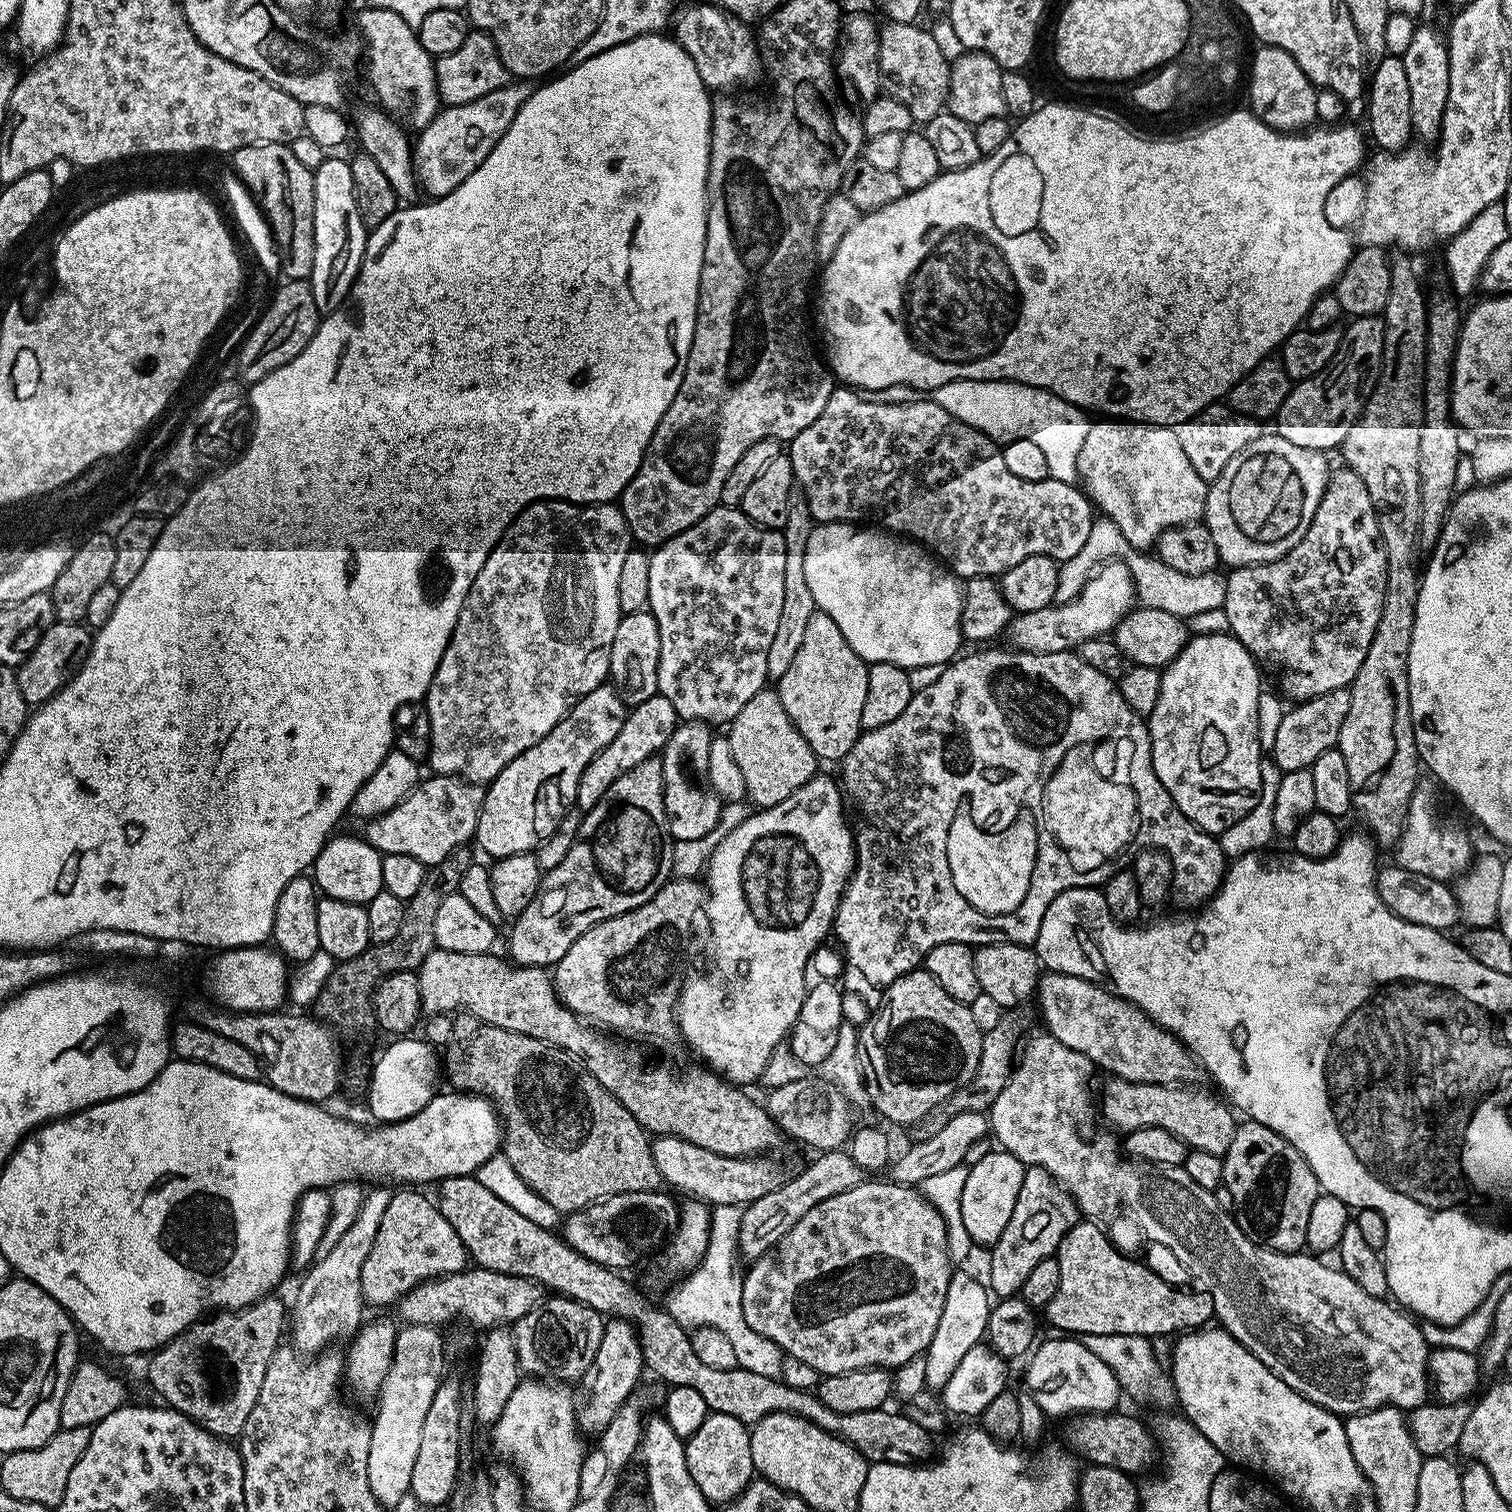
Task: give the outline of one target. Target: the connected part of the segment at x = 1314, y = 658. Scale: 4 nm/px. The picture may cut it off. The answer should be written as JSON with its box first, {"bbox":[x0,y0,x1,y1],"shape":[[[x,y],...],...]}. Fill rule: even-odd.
{"bbox":[1223,466,1386,702],"shape":[[[1340,466],[1337,472],[1335,469],[1331,473],[1328,489],[1324,492],[1322,502],[1318,502],[1318,510],[1314,514],[1306,534],[1302,534],[1302,542],[1298,542],[1298,546],[1294,546],[1294,550],[1290,550],[1274,562],[1231,569],[1227,573],[1224,585],[1226,586],[1226,598],[1223,610],[1229,619],[1229,633],[1240,640],[1242,646],[1246,646],[1246,650],[1252,653],[1257,661],[1264,663],[1265,660],[1266,663],[1280,668],[1280,676],[1284,679],[1284,692],[1292,699],[1292,702],[1313,700],[1322,694],[1330,694],[1330,690],[1348,688],[1352,685],[1358,670],[1362,670],[1362,662],[1366,662],[1366,650],[1370,650],[1370,642],[1374,642],[1374,630],[1378,630],[1378,618],[1382,614],[1386,594],[1386,550],[1380,541],[1374,502],[1370,502],[1362,478],[1358,478],[1358,474],[1354,474],[1354,470],[1347,466]]]}

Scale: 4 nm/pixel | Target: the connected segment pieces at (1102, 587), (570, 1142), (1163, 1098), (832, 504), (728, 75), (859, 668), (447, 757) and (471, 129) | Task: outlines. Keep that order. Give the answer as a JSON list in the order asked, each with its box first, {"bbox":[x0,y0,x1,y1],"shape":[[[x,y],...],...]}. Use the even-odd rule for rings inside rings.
[{"bbox":[1006,560,1136,652],"shape":[[[1113,560],[1097,568],[1084,584],[1084,589],[1070,602],[1057,602],[1042,610],[1030,610],[1013,615],[1012,621],[1008,624],[1006,640],[1017,652],[1070,652],[1079,649],[1080,644],[1090,638],[1107,637],[1118,627],[1120,619],[1132,611],[1136,599],[1136,583],[1132,581],[1132,572],[1128,569],[1127,563]]]},{"bbox":[442,1015,662,1214],"shape":[[[475,1015],[456,1016],[452,1037],[442,1052],[442,1072],[453,1089],[469,1094],[479,1090],[487,1094],[502,1125],[502,1155],[518,1170],[518,1178],[526,1182],[554,1210],[561,1214],[580,1212],[599,1200],[614,1194],[655,1192],[662,1181],[654,1166],[649,1133],[584,1068],[577,1057],[544,1040],[502,1030],[493,1024],[478,1023]]]},{"bbox":[1104,1078,1238,1158],"shape":[[[1117,1078],[1109,1081],[1104,1088],[1104,1116],[1109,1129],[1127,1134],[1146,1126],[1162,1126],[1162,1130],[1170,1130],[1170,1134],[1183,1140],[1189,1149],[1221,1158],[1230,1150],[1230,1138],[1234,1138],[1238,1120],[1219,1095],[1199,1092],[1196,1086],[1135,1084]]]},{"bbox":[786,386,1094,578],"shape":[[[848,386],[833,387],[830,402],[826,402],[826,410],[806,426],[787,445],[786,455],[792,463],[792,474],[799,491],[804,494],[804,501],[808,503],[808,513],[812,515],[816,524],[843,524],[845,522],[871,522],[881,529],[904,538],[911,538],[918,544],[924,545],[929,552],[935,554],[957,577],[991,576],[999,578],[1010,566],[1018,566],[1026,558],[1035,556],[1049,556],[1051,560],[1063,562],[1074,558],[1082,546],[1086,546],[1086,538],[1090,538],[1092,521],[1094,519],[1094,505],[1087,495],[1076,484],[1067,484],[1058,478],[1026,482],[1026,478],[1017,478],[1010,474],[1006,467],[1001,445],[986,434],[974,430],[974,426],[966,426],[954,414],[942,410],[930,398],[921,398],[914,402],[901,404],[883,404],[882,402],[866,402],[860,397],[859,391]]]},{"bbox":[674,3,762,94],"shape":[[[715,3],[688,4],[677,11],[674,16],[674,39],[694,58],[694,66],[698,66],[698,74],[702,82],[713,93],[732,94],[735,88],[743,84],[752,84],[762,76],[762,57],[760,45],[745,21],[731,16]]]},{"bbox":[778,611,868,761],"shape":[[[817,611],[810,614],[810,623],[806,626],[806,634],[802,638],[802,646],[798,646],[798,654],[794,654],[786,674],[778,682],[778,691],[782,707],[785,708],[790,722],[806,738],[810,750],[814,750],[817,761],[836,760],[843,761],[845,756],[856,744],[856,739],[862,735],[860,723],[862,722],[862,705],[866,703],[866,682],[868,681],[868,664],[854,654],[850,642],[842,638],[842,630],[838,630],[838,622],[830,618],[830,614]]]},{"bbox":[426,500,630,785],"shape":[[[540,500],[529,504],[516,516],[515,522],[504,532],[504,536],[494,546],[494,550],[486,558],[482,570],[478,570],[478,578],[474,578],[474,586],[470,586],[470,594],[466,594],[466,602],[462,602],[462,614],[458,614],[458,622],[454,626],[454,634],[450,634],[450,642],[442,654],[442,662],[438,662],[438,670],[434,670],[434,678],[428,687],[426,697],[426,715],[430,724],[429,752],[427,766],[438,776],[460,776],[463,780],[471,780],[474,784],[487,785],[518,754],[533,748],[568,711],[586,694],[601,687],[609,679],[610,646],[614,643],[614,634],[618,631],[618,622],[622,615],[618,606],[618,578],[622,575],[622,561],[630,551],[630,533],[624,521],[624,513],[615,503],[606,504],[572,504],[569,500]]]},{"bbox":[414,82,533,198],"shape":[[[509,82],[498,90],[490,90],[490,94],[482,94],[482,98],[474,98],[474,102],[441,107],[436,117],[419,133],[420,141],[414,144],[414,167],[419,187],[435,198],[450,194],[450,190],[466,182],[490,150],[494,150],[502,134],[510,130],[510,122],[514,122],[518,110],[533,91],[531,83]]]}]

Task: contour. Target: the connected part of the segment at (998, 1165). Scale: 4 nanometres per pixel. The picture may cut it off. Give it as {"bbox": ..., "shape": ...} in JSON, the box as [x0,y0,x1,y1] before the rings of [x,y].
{"bbox":[962,1150,1021,1245],"shape":[[[1003,1150],[986,1154],[982,1162],[970,1165],[966,1190],[962,1190],[962,1218],[966,1222],[966,1231],[972,1235],[973,1245],[995,1244],[997,1236],[1010,1223],[1012,1204],[1018,1202],[1021,1175],[1020,1159]]]}

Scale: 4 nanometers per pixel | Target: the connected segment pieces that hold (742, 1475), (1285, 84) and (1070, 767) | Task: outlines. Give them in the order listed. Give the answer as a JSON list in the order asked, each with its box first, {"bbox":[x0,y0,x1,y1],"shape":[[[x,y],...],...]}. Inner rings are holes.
[{"bbox":[686,1413,754,1506],"shape":[[[711,1413],[698,1426],[696,1433],[687,1437],[686,1466],[690,1466],[690,1478],[698,1482],[698,1490],[714,1506],[729,1504],[734,1497],[742,1494],[742,1490],[754,1479],[752,1455],[750,1454],[749,1425],[743,1424],[738,1418],[730,1418],[730,1414]]]},{"bbox":[1246,47,1317,132],"shape":[[[1257,47],[1250,60],[1250,79],[1246,96],[1252,99],[1251,111],[1275,132],[1300,132],[1317,123],[1315,112],[1316,85],[1302,74],[1302,66],[1281,48]],[[1252,80],[1252,81],[1251,81]]]},{"bbox":[1044,752,1138,859],"shape":[[[1084,752],[1064,755],[1048,779],[1044,807],[1045,823],[1055,829],[1060,841],[1075,853],[1091,859],[1118,856],[1138,824],[1134,793],[1122,784],[1115,784],[1113,788],[1106,786],[1106,782],[1088,768]]]}]

